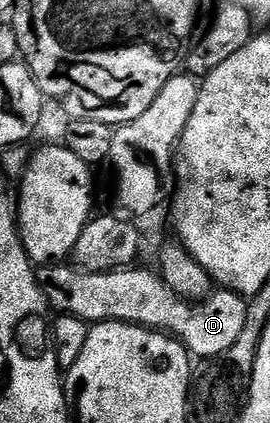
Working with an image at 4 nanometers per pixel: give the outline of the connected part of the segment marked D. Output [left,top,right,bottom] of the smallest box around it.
[36,262,247,358]

